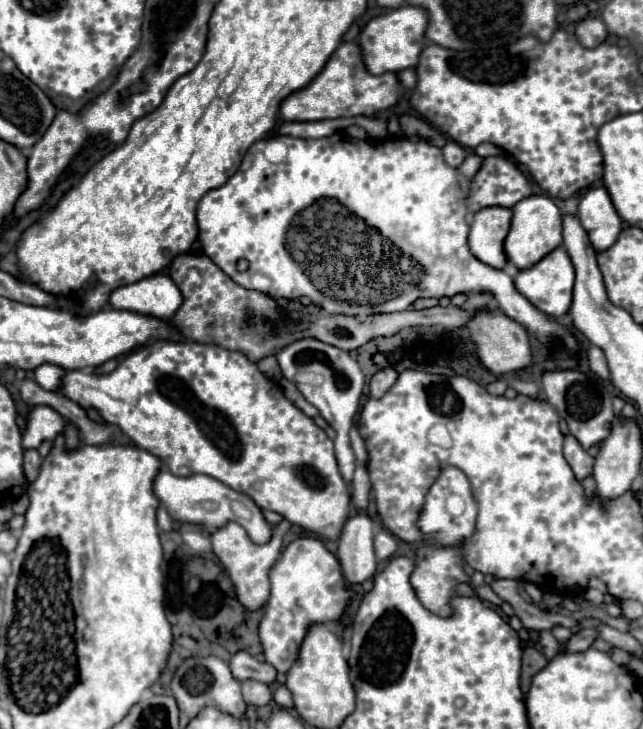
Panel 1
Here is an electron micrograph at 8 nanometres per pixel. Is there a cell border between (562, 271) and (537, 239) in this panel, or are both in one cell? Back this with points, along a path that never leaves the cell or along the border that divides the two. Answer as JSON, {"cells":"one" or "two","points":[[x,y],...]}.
{"cells":"two","points":[[518,271],[525,271],[526,269],[532,268],[533,264],[539,263],[546,255],[548,255],[548,253],[554,251],[556,247],[562,246]]}

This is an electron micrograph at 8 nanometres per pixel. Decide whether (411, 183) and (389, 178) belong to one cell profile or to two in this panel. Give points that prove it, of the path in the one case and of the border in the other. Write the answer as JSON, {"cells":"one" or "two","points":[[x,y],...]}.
{"cells":"one","points":[[396,183]]}

